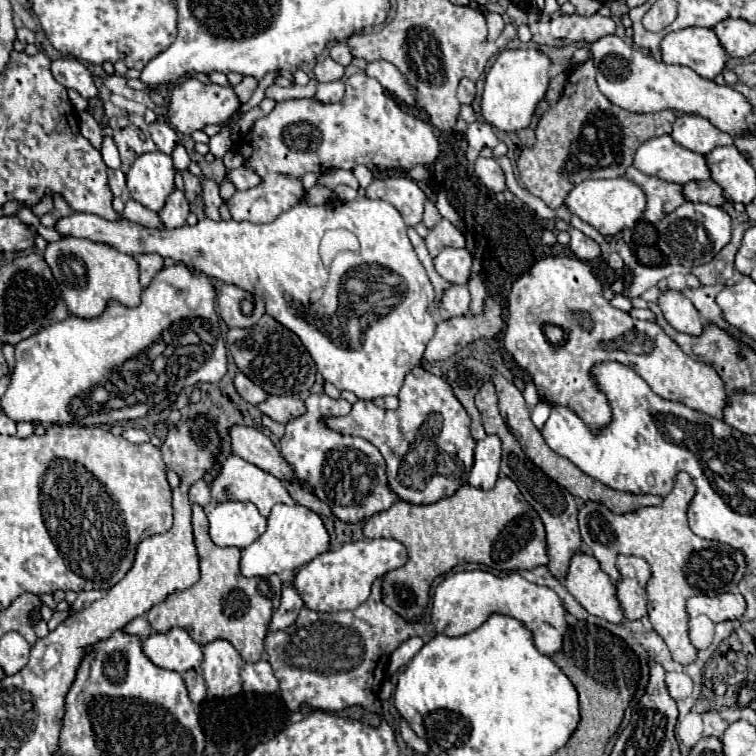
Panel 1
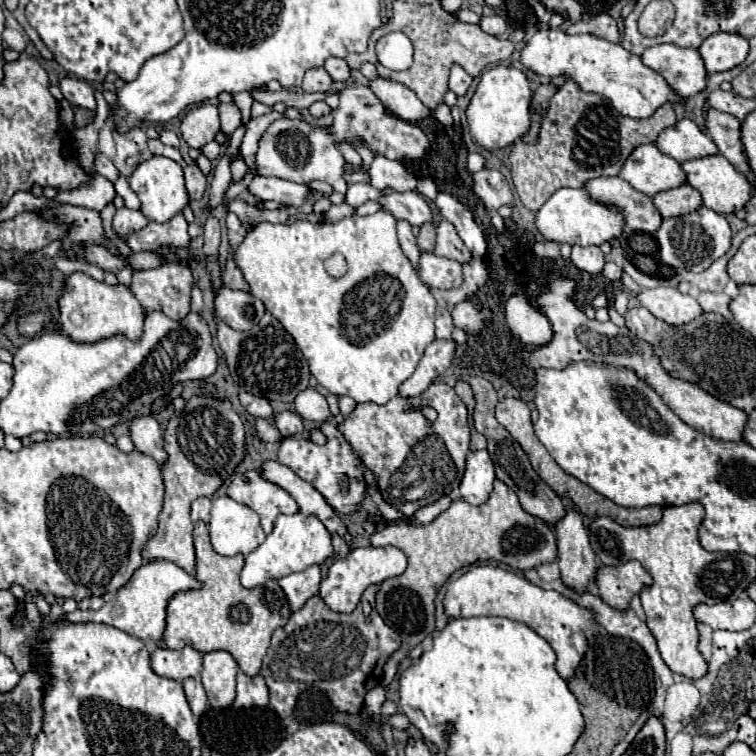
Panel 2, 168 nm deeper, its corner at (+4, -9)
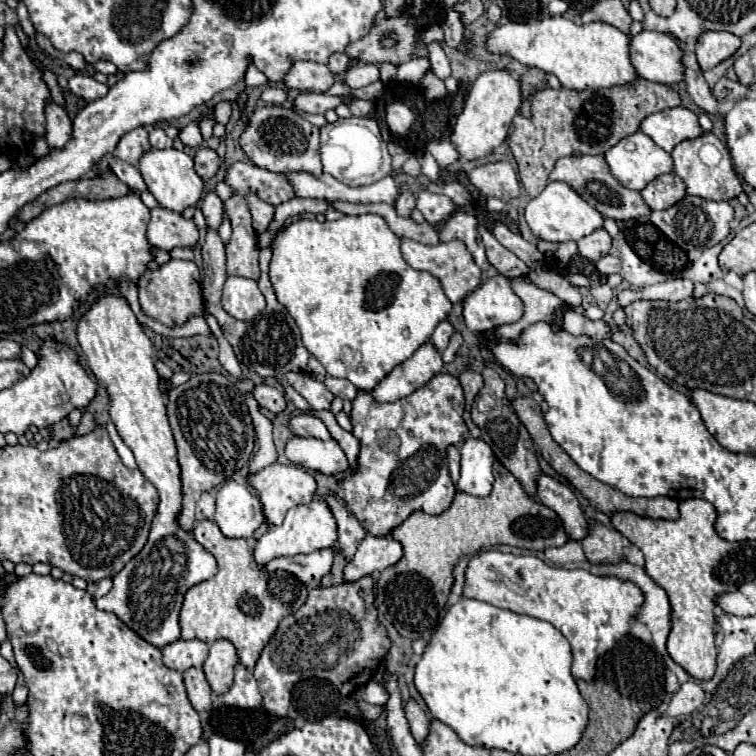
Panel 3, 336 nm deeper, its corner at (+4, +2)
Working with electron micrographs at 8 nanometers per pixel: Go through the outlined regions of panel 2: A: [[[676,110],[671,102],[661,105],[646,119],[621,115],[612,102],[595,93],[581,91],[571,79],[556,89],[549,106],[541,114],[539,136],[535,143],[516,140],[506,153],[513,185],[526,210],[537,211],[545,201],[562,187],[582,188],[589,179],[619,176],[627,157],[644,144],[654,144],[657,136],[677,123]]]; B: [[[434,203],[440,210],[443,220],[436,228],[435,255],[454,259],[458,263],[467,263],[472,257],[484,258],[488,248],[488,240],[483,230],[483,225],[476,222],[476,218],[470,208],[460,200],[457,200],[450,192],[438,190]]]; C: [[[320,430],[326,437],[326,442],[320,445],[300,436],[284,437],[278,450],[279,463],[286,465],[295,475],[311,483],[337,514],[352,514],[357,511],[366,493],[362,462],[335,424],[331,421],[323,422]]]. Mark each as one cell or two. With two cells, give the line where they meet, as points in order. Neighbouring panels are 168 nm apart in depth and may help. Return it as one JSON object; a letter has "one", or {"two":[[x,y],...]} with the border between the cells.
{"A":"one","B":{"two":[[443,220],[446,219],[452,224],[458,236],[473,256]]},"C":"one"}

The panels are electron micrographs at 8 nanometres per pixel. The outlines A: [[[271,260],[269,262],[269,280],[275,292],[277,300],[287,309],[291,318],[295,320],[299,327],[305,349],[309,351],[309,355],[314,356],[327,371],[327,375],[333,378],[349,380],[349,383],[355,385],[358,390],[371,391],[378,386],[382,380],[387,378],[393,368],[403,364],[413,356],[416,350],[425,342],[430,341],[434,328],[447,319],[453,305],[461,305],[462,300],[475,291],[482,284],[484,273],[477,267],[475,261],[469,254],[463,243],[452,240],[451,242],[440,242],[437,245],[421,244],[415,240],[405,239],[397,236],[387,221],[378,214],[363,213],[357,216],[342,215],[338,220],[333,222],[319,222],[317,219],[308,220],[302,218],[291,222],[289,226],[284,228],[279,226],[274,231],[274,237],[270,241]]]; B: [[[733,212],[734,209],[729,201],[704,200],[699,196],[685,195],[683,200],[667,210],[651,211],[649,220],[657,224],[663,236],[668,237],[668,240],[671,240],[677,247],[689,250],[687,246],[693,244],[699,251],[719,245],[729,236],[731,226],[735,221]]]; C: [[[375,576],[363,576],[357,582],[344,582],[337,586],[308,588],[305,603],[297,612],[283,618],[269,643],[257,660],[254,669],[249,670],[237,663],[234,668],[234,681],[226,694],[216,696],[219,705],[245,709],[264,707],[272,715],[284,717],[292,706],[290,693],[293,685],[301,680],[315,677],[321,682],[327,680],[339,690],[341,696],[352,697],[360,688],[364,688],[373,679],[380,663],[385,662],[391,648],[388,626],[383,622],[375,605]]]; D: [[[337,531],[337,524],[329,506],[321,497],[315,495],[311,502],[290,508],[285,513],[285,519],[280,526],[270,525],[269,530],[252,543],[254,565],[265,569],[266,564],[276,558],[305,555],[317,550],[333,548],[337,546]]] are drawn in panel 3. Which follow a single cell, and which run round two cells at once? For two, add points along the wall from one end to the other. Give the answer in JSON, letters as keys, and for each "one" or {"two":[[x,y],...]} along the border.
{"A":{"two":[[401,237],[402,257],[412,267],[428,271],[440,283],[442,292],[453,304]]},"B":"one","C":{"two":[[252,670],[252,674],[260,689],[262,706]]},"D":"one"}

